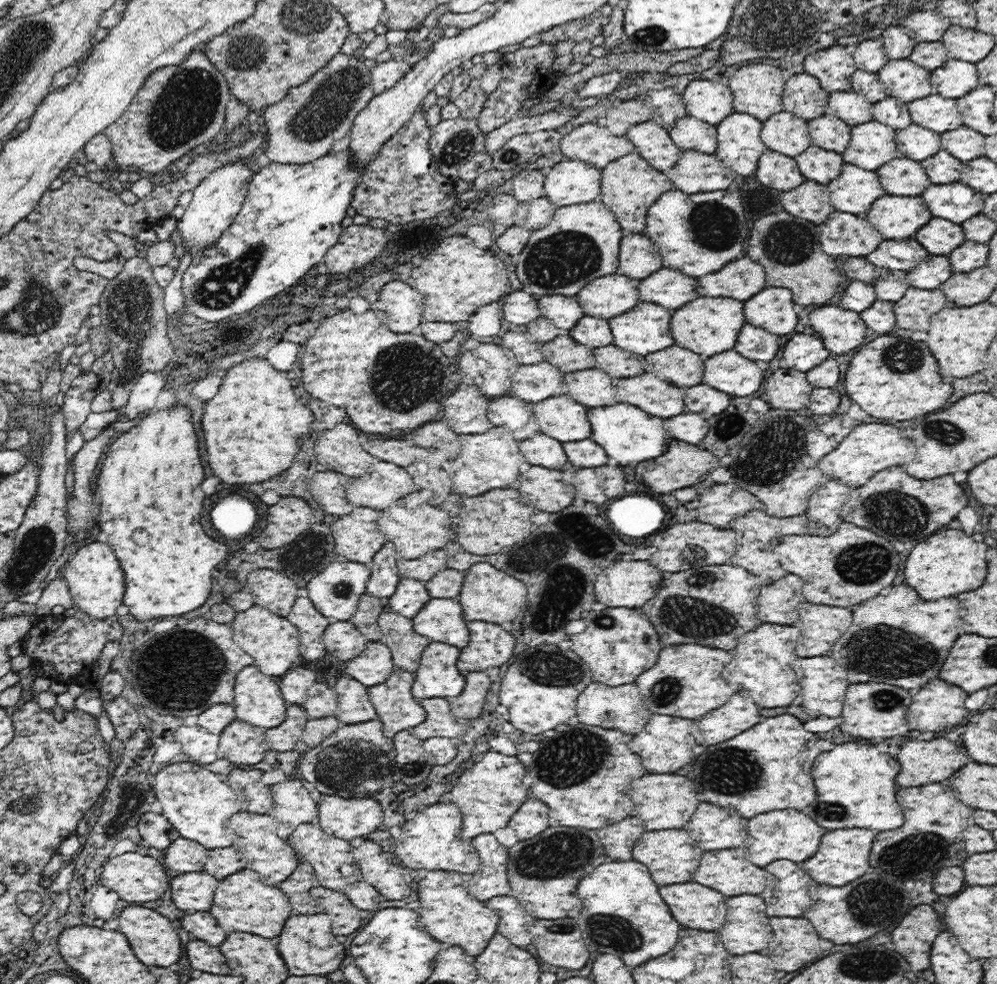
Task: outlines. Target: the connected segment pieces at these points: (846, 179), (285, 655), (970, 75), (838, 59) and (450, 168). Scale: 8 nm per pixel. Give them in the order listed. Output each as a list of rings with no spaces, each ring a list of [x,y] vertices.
[[[845,163],[838,178],[827,184],[834,211],[864,214],[872,202],[886,195],[877,171],[869,171],[854,164]]]
[[[252,606],[246,612],[240,612],[231,622],[234,642],[249,654],[255,665],[269,677],[279,679],[294,666],[301,663],[299,651],[299,630],[287,619],[278,616],[262,606]]]
[[[948,59],[940,68],[931,71],[934,92],[953,99],[960,98],[979,85],[975,63]]]
[[[839,45],[808,54],[803,66],[806,73],[818,79],[820,86],[831,93],[850,91],[852,75],[858,69],[853,54]]]
[[[441,120],[431,128],[428,146],[440,174],[454,180],[459,178],[463,164],[482,153],[486,135],[480,131],[477,120]]]

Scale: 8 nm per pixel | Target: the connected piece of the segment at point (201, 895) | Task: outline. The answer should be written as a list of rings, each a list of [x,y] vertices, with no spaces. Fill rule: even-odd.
[[[205,870],[180,873],[172,877],[171,897],[180,910],[208,912],[218,885],[219,880]]]

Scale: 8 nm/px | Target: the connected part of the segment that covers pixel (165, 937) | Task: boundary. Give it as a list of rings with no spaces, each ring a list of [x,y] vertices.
[[[132,904],[128,908],[124,908],[118,916],[120,922],[119,929],[122,934],[126,934],[136,958],[142,964],[152,964],[152,966],[170,967],[172,964],[180,961],[182,956],[182,944],[178,938],[178,932],[174,930],[172,922],[168,918],[164,918],[155,910],[150,908],[142,908],[140,904]]]

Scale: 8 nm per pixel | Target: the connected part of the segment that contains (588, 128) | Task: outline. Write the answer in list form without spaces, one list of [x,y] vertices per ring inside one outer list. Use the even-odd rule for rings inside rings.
[[[596,123],[582,124],[565,134],[560,143],[562,153],[572,160],[581,160],[603,169],[621,156],[635,152],[626,136],[614,136],[609,129]]]

